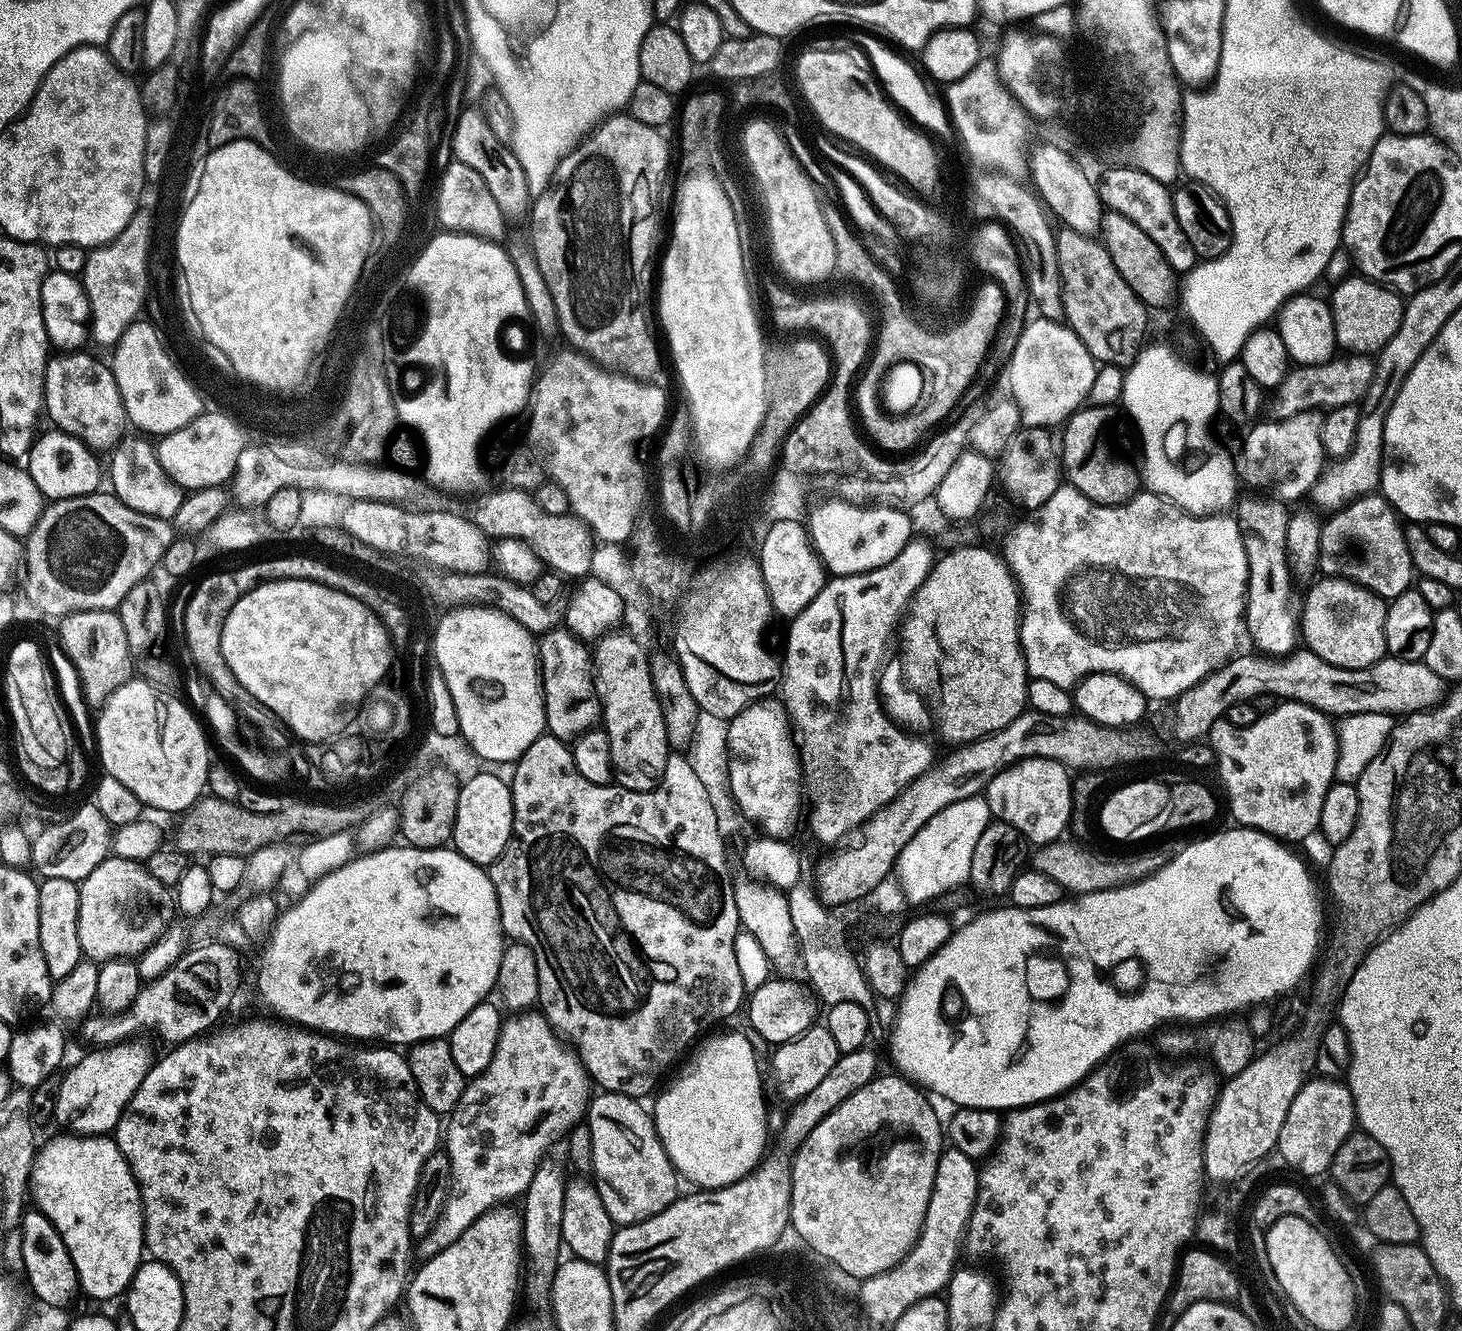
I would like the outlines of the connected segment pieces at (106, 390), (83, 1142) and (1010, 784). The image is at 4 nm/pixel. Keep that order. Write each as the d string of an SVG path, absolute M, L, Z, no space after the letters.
M68 350L49 359L44 371L44 412L59 431L78 438L93 452L103 454L124 439L130 425L111 367L86 353Z
M60 1134L56 1136L48 1145L41 1147L37 1151L36 1159L32 1162L32 1174L30 1177L30 1196L36 1199L35 1207L49 1220L58 1230L62 1242L66 1242L66 1250L70 1250L70 1258L74 1262L76 1276L80 1279L80 1292L88 1295L92 1300L112 1300L115 1296L123 1297L129 1286L132 1285L134 1274L140 1269L142 1261L146 1256L144 1247L144 1207L140 1197L140 1187L122 1154L122 1150L117 1146L115 1139L111 1135L103 1136L78 1136L75 1134Z
M1031 756L1003 768L988 784L986 797L991 815L1014 826L1032 846L1061 839L1072 819L1072 776L1063 764L1050 758Z

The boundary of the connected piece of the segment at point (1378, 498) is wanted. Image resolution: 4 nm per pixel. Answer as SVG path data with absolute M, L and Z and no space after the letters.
M1369 494L1348 504L1340 511L1331 513L1323 521L1320 542L1319 571L1328 578L1352 580L1383 596L1385 601L1394 599L1398 594L1409 591L1413 587L1414 569L1408 539L1404 536L1405 525L1395 508L1380 494Z

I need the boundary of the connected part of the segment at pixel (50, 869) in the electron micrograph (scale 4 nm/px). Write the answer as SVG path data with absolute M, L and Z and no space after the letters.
M85 802L76 808L72 818L62 822L60 825L41 827L40 833L35 833L32 842L31 867L37 868L44 878L66 878L77 882L86 879L90 870L98 866L112 852L112 837L114 835L113 825L98 814L96 805Z

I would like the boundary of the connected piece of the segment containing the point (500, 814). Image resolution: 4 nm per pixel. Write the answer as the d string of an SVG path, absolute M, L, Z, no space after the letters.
M495 771L480 772L477 776L466 779L460 785L458 794L458 814L454 818L451 847L462 853L470 862L481 866L492 864L506 850L508 840L512 836L512 790L509 784L502 782Z

